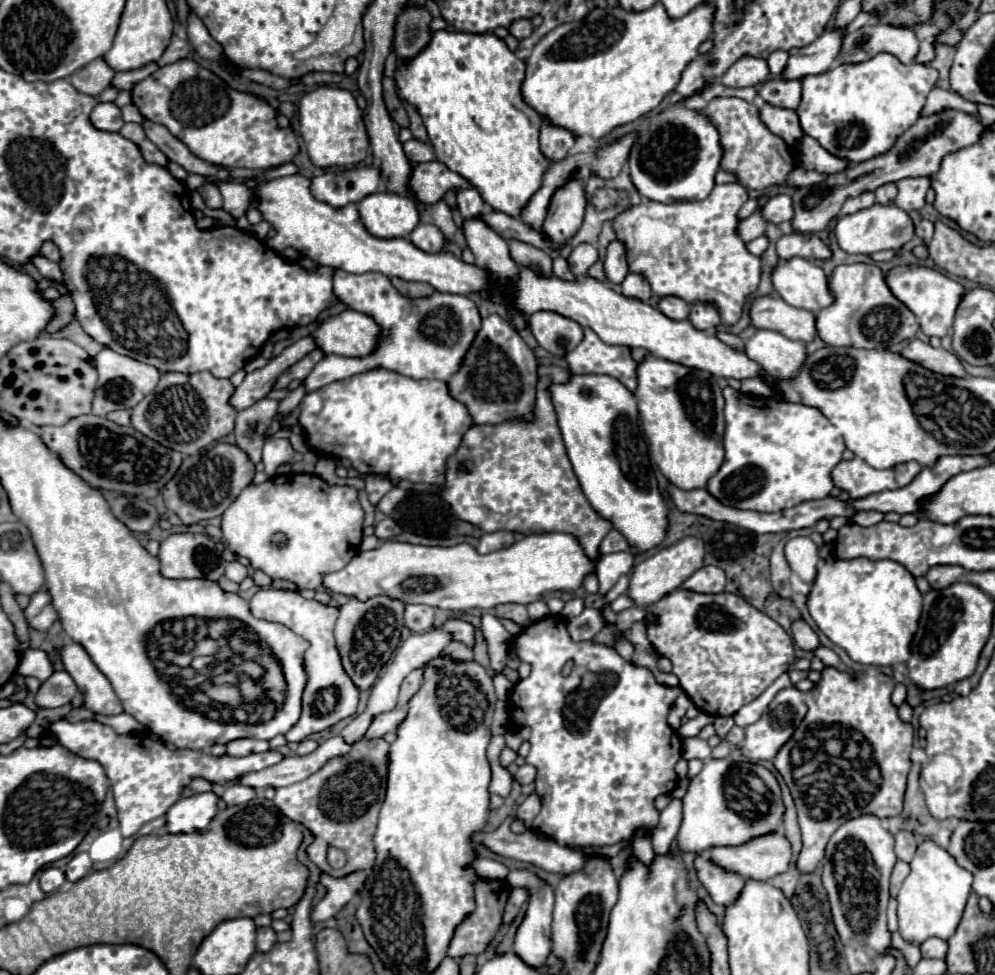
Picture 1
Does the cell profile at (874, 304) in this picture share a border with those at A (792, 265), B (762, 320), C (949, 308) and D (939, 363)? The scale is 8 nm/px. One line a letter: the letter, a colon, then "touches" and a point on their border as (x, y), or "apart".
A: touches (833, 296)
B: touches (816, 326)
C: touches (902, 302)
D: touches (907, 341)

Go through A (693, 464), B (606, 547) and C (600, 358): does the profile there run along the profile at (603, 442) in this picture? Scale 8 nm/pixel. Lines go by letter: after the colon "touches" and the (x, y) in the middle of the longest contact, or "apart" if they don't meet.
A: touches (642, 431)
B: touches (624, 536)
C: touches (606, 375)

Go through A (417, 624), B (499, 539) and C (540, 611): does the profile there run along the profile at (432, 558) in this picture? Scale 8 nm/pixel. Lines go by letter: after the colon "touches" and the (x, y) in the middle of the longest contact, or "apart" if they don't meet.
A: touches (424, 603)
B: touches (496, 550)
C: touches (536, 601)

